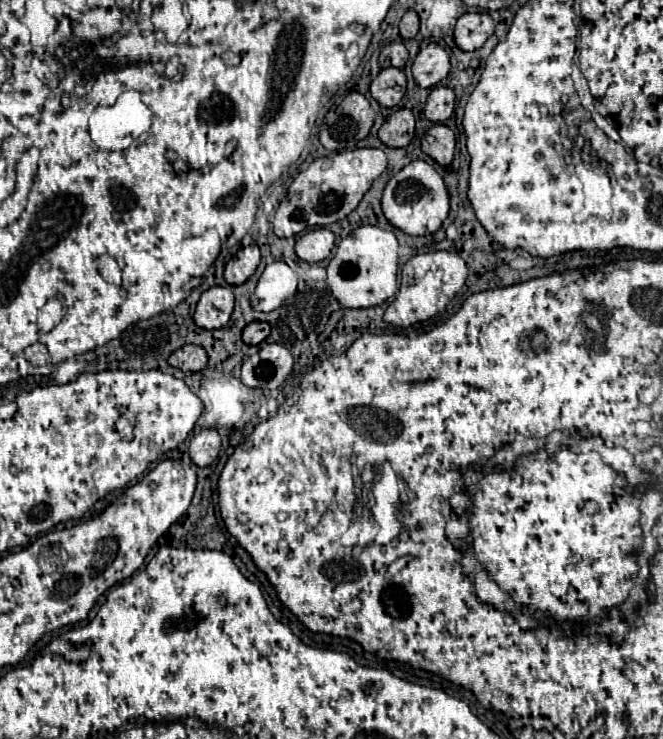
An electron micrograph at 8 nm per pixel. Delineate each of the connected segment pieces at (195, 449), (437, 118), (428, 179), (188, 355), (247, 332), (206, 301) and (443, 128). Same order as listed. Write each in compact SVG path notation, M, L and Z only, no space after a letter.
M203 429L199 431L189 445L189 455L193 459L195 465L199 467L207 467L217 459L221 447L221 437L215 429Z
M433 87L427 103L425 103L425 117L433 123L447 121L455 111L455 93L449 87Z
M413 161L389 179L383 191L383 213L387 221L407 235L435 233L449 213L449 195L441 175L427 161Z
M185 345L171 353L169 365L177 367L181 371L201 371L207 367L207 353L203 347Z
M253 321L243 329L243 341L247 345L259 345L261 341L265 341L267 335L269 335L269 323Z
M211 287L197 303L193 321L201 329L219 329L227 325L233 313L233 291L231 287Z
M433 125L423 141L421 141L423 153L427 153L431 159L435 159L439 165L451 165L455 155L455 135L447 125Z

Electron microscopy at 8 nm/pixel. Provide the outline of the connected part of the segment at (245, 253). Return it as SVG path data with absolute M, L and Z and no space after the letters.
M255 243L241 247L237 255L225 265L225 281L229 285L243 285L259 265L259 247Z

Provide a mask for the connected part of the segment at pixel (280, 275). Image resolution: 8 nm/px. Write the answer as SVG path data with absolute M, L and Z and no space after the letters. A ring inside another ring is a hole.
M273 261L265 267L259 283L251 295L251 307L255 311L273 311L297 289L297 275L283 261Z

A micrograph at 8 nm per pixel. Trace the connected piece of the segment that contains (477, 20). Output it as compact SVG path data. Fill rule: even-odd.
M465 13L455 25L455 43L463 51L475 51L493 35L493 29L489 13Z

